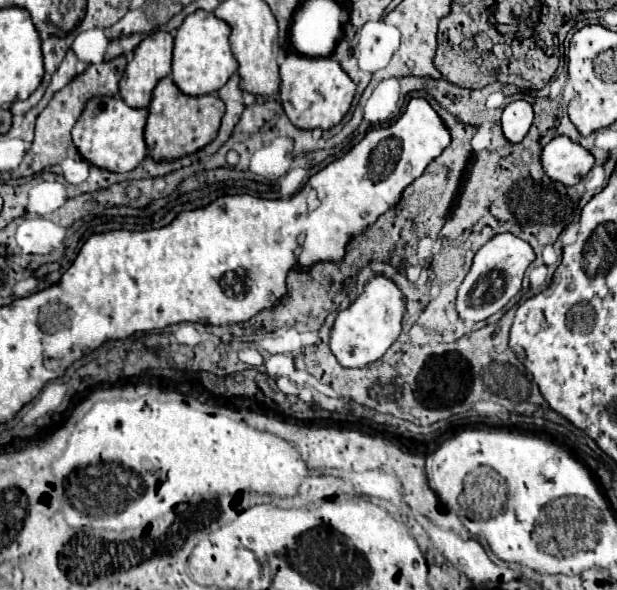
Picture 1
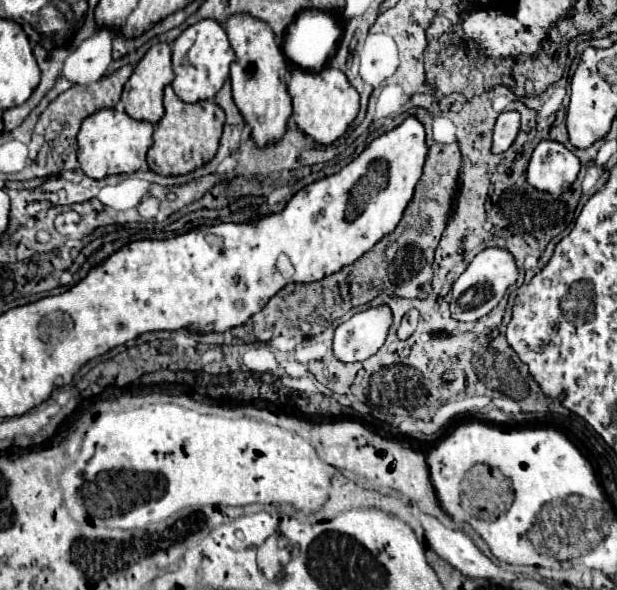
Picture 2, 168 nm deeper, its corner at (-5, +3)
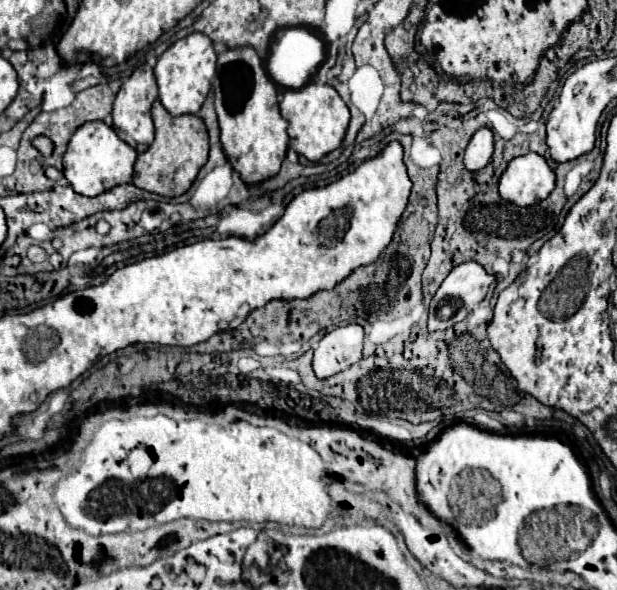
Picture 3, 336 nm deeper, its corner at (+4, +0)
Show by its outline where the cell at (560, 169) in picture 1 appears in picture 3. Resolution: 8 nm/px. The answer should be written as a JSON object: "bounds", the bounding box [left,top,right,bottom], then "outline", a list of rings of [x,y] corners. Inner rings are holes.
{"bounds":[498,152,556,206],"outline":[[[528,152],[508,164],[500,178],[498,190],[504,200],[510,200],[518,206],[530,206],[548,198],[554,186],[556,174],[546,158],[536,152]]]}

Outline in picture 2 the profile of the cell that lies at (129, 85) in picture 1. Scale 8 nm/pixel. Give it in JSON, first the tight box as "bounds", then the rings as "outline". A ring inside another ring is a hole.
{"bounds":[123,43,173,125],"outline":[[[167,43],[153,45],[145,57],[135,67],[131,79],[123,87],[123,105],[125,113],[137,121],[147,121],[151,125],[157,125],[163,117],[163,89],[173,81],[173,69],[171,69],[171,49]]]}

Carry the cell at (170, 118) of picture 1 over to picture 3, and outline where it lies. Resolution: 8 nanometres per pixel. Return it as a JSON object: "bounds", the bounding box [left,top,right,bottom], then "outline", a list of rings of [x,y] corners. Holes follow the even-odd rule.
{"bounds":[134,100,208,198],"outline":[[[160,100],[152,104],[152,118],[156,126],[156,138],[148,146],[148,150],[138,154],[138,160],[134,164],[134,184],[142,190],[148,190],[166,198],[180,196],[192,186],[196,174],[208,160],[206,124],[196,114],[170,116],[170,112],[166,112]]]}

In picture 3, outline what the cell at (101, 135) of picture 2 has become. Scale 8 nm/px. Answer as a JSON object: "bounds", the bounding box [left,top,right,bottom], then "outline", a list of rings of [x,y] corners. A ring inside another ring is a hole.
{"bounds":[64,120,138,196],"outline":[[[100,120],[86,122],[72,134],[68,142],[68,150],[64,154],[64,176],[72,184],[74,192],[82,196],[98,196],[118,184],[130,182],[136,158],[138,152],[124,142],[112,126],[106,126]]]}

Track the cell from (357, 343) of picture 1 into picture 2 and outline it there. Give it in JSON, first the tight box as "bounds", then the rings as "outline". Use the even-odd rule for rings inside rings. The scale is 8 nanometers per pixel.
{"bounds":[333,307,391,361],"outline":[[[371,307],[363,313],[355,313],[349,321],[335,329],[333,355],[343,361],[365,361],[375,355],[385,343],[387,329],[391,325],[389,307]]]}

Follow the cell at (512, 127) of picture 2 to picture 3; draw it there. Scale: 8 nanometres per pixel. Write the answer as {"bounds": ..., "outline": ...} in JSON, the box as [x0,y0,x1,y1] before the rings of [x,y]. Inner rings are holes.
{"bounds":[464,128,494,172],"outline":[[[480,128],[472,136],[472,140],[466,148],[464,164],[470,172],[476,172],[490,162],[492,154],[494,154],[494,132],[490,128]]]}

